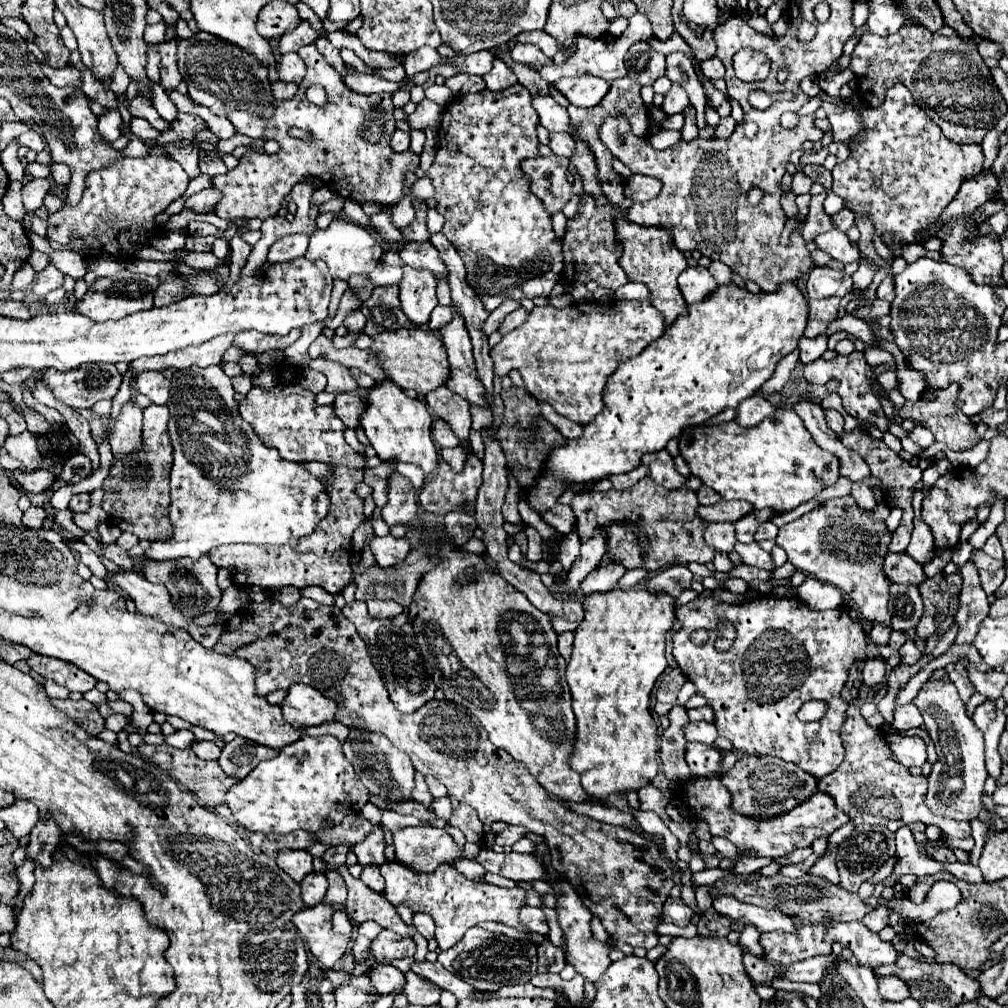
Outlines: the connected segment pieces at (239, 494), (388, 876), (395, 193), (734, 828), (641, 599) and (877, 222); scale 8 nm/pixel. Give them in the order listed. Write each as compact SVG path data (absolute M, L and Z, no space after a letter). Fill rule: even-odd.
M221 363L217 365L209 365L209 367L189 367L189 369L181 369L181 371L175 371L173 377L171 377L171 391L169 391L169 401L167 401L167 407L169 407L169 413L171 413L171 419L169 419L169 435L171 435L171 443L173 443L173 449L175 449L175 461L173 461L173 467L171 467L171 505L169 505L169 521L173 525L173 535L165 541L151 541L147 553L145 553L145 559L153 559L153 561L173 561L173 559L179 559L179 557L191 557L191 559L199 559L201 555L209 553L213 547L219 547L219 545L233 545L233 543L255 543L255 545L293 545L297 543L299 537L303 535L309 535L315 525L327 515L327 509L329 509L329 497L325 495L323 491L323 483L313 477L309 471L305 471L299 463L293 463L293 461L287 461L283 459L281 455L277 455L275 449L267 449L259 443L251 443L251 441L245 441L245 443L221 443L221 407L225 409L231 409L227 407L227 403L237 403L233 399L235 391L231 387L231 381L229 377L223 373L223 367Z
M393 863L381 865L381 875L385 879L385 899L393 903L393 907L407 905L413 913L427 913L433 917L436 929L434 938L439 949L449 949L461 941L465 931L481 921L501 921L519 931L527 931L519 923L519 909L525 905L523 889L503 889L489 883L473 883L467 881L455 867L439 867L429 875L417 875L407 867Z
M307 45L297 51L299 57L305 61L306 75L299 85L299 91L289 101L277 101L277 113L273 119L261 119L255 113L247 111L233 111L227 119L235 125L237 133L252 139L264 138L275 140L281 149L275 155L245 154L239 159L239 165L225 173L213 177L213 189L221 191L221 203L217 203L215 215L221 219L235 219L235 217L271 217L277 215L283 199L293 189L297 181L311 175L321 179L329 189L333 189L343 199L353 199L357 203L373 201L385 213L391 213L391 207L397 205L401 199L411 197L415 207L416 218L409 226L399 229L405 239L427 241L430 233L427 228L427 203L415 199L411 189L405 185L407 173L415 173L419 167L419 155L409 150L403 153L391 151L387 145L391 133L395 131L393 119L393 101L391 93L375 93L375 95L361 95L351 91L343 79L339 77L337 69L321 57L321 53ZM313 59L321 59L321 63L313 65ZM315 83L321 83L327 91L327 103L323 107L313 105L307 99L307 88ZM289 129L307 129L311 131L311 141L303 143L301 139L291 137Z
M691 777L683 787L681 787L681 799L689 805L691 815L697 815L709 825L711 835L719 835L735 843L739 849L753 849L761 857L781 857L789 855L789 851L801 849L801 847L811 847L811 843L819 837L831 835L835 829L843 827L847 823L845 811L841 811L831 795L815 793L811 799L805 803L797 805L785 815L779 815L769 821L755 821L749 817L743 817L735 811L729 809L729 791L723 787L719 779L703 779L703 777Z
M645 583L591 593L583 599L585 619L575 631L575 645L565 671L573 697L573 713L577 717L577 739L569 763L571 769L581 775L581 785L593 801L603 803L609 795L637 791L643 785L649 785L659 771L657 725L649 711L649 695L657 677L667 667L665 633L675 619L673 603L675 599L667 595L651 595Z
M905 85L889 87L885 101L879 107L863 109L863 123L867 133L857 135L857 143L851 143L851 155L847 161L837 163L833 169L833 187L831 191L841 195L847 201L847 207L857 215L869 215L875 231L883 235L893 225L895 243L891 247L893 257L899 253L899 243L903 241L919 241L919 233L931 225L937 215L947 207L947 203L959 191L961 179L965 175L977 175L983 167L983 151L981 145L959 145L947 139L941 127L917 105L911 91Z

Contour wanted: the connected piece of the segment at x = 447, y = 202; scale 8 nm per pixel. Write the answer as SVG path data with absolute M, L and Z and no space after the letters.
M517 83L505 91L485 89L457 97L447 105L437 131L439 151L427 175L435 187L437 211L445 217L443 235L453 243L463 263L477 263L477 271L467 277L467 283L475 289L487 311L493 311L505 299L549 297L563 269L561 239L557 239L553 231L551 215L545 211L545 205L541 205L541 199L531 193L529 179L519 167L523 159L539 157L537 127L539 115L531 105L531 95Z

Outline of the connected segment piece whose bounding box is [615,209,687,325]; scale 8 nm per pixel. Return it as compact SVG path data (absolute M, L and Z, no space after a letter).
M619 209L615 215L615 229L617 239L623 245L623 255L619 259L621 267L625 267L625 273L629 281L641 281L651 291L651 305L659 309L665 317L665 325L671 325L679 315L687 311L687 303L677 287L677 277L681 271L685 271L687 261L677 247L673 247L673 235L665 231L665 227L641 227L639 223L629 223L625 219L627 209Z

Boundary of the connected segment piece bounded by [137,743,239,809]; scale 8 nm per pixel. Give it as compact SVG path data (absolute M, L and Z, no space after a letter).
M143 743L143 745L137 747L137 751L141 753L141 757L149 759L151 763L155 763L163 771L167 771L173 781L177 781L187 791L197 795L203 801L203 805L209 807L209 809L215 809L217 805L223 805L225 803L225 791L239 781L239 779L233 779L233 777L225 775L225 771L221 771L217 761L203 761L191 749L159 749L159 745L145 745Z

